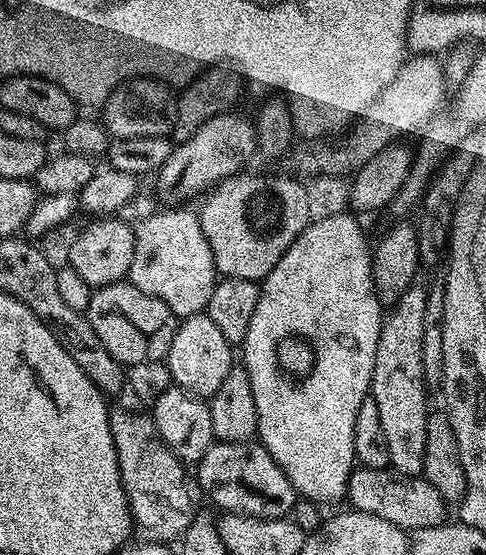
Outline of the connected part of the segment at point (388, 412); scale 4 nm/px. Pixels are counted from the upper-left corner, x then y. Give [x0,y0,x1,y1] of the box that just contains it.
[370,284,428,476]

